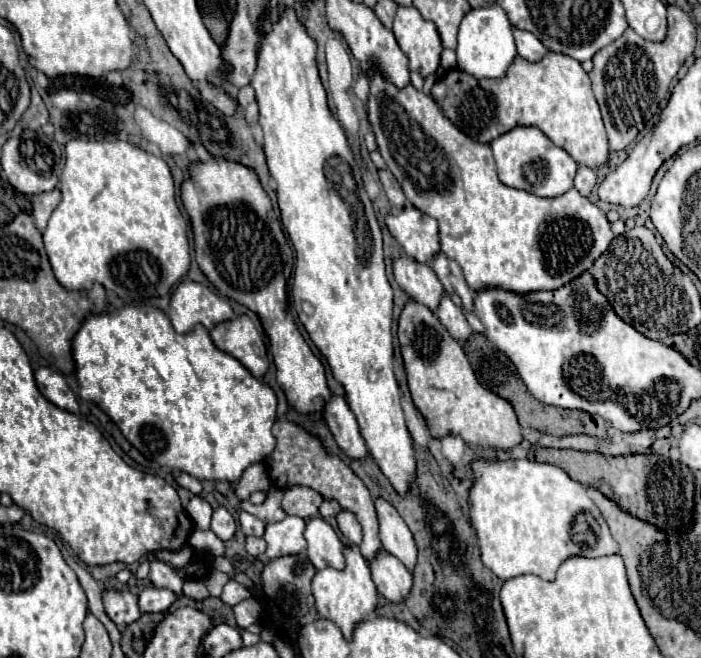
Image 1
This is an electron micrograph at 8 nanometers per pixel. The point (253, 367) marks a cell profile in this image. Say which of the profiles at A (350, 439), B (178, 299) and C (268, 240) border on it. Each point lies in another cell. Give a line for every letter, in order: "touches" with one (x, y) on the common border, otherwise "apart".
A: apart
B: touches (221, 322)
C: touches (266, 342)

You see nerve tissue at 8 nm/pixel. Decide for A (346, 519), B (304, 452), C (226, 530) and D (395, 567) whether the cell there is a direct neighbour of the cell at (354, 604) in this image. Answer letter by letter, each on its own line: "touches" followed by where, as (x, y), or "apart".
A: touches (352, 544)
B: touches (361, 554)
C: apart
D: touches (371, 577)

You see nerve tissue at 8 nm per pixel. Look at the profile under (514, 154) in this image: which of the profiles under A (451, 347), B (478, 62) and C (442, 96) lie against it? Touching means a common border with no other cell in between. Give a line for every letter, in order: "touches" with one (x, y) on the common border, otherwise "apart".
A: apart
B: apart
C: touches (544, 136)

